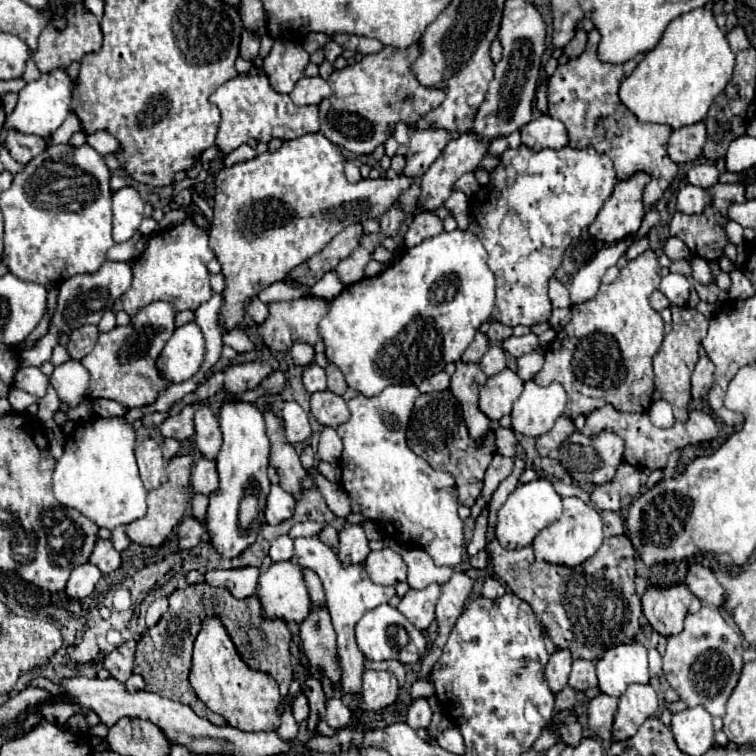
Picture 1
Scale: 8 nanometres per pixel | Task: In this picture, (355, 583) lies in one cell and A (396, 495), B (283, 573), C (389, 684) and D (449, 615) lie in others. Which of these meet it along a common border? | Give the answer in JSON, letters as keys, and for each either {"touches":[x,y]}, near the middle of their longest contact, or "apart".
{"A":"apart","B":{"touches":[298,563]},"C":{"touches":[361,681]},"D":"apart"}

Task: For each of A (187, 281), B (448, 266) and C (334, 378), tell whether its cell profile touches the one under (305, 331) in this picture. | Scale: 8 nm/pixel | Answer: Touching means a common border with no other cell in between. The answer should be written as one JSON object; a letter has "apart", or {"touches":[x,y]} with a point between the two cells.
{"A":"apart","B":{"touches":[321,319]},"C":"apart"}

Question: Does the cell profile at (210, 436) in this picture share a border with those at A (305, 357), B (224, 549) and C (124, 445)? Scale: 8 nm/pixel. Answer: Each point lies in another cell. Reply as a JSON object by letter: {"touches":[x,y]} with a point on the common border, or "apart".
{"A":"apart","B":{"touches":[221,434]},"C":"apart"}

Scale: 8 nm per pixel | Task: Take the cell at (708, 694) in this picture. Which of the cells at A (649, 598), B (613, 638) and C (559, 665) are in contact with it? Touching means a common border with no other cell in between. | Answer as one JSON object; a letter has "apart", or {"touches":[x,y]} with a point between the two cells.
{"A":{"touches":[682,630]},"B":"apart","C":"apart"}

